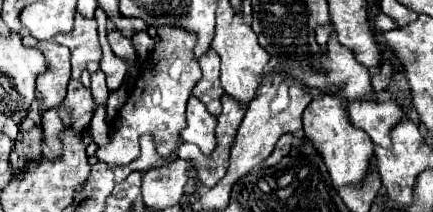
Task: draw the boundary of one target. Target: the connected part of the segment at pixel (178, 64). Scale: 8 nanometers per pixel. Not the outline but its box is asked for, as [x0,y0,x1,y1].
[95,25,201,167]

